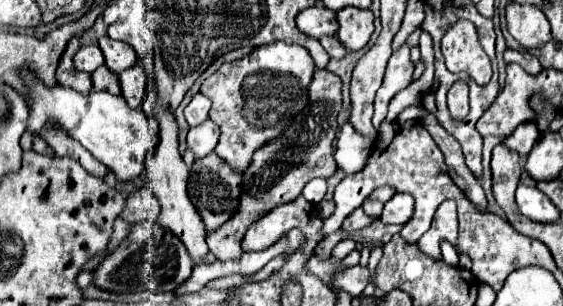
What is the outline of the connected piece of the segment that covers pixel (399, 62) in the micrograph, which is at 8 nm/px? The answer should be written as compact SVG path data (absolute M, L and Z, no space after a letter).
M398 48L392 52L392 58L388 62L388 68L386 68L386 76L384 76L384 82L376 94L376 102L374 102L374 116L372 116L372 124L376 128L376 132L380 130L380 124L384 122L386 118L386 112L388 112L388 104L390 100L400 92L404 90L406 86L410 86L412 82L412 72L414 72L414 66L410 62L410 48Z

